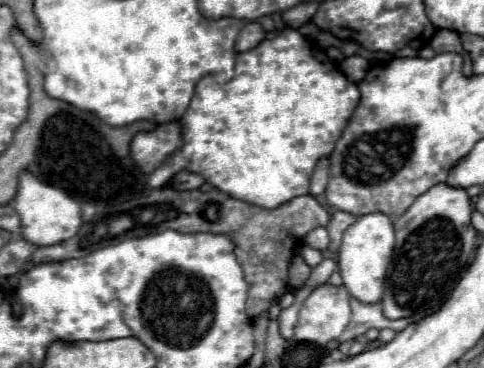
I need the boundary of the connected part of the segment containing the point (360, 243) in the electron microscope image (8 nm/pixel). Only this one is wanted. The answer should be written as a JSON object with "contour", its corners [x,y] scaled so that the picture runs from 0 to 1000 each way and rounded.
{"contour":[[[795,579],[746,584],[709,633],[700,671],[700,742],[709,753],[709,780],[721,791],[725,807],[733,807],[754,829],[787,818],[800,726],[812,698],[812,666],[816,666],[816,622]]]}

